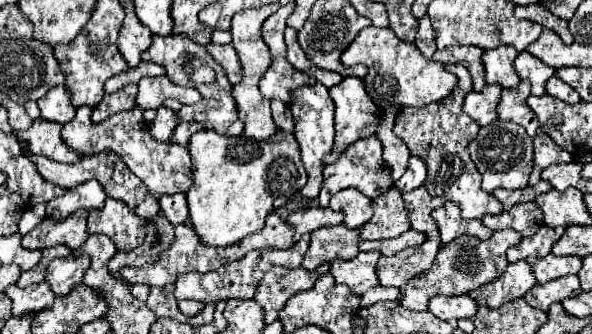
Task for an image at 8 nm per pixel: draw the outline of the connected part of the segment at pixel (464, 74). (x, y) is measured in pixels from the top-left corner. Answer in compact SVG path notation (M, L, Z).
M460 63L444 65L444 69L458 77L456 89L452 89L452 93L444 101L436 101L428 107L402 107L396 117L394 133L404 139L412 155L418 155L426 161L428 177L424 181L424 187L432 197L444 197L458 203L464 219L480 219L486 213L500 213L504 211L504 207L500 205L500 201L496 201L492 193L484 193L480 189L480 171L468 155L468 143L476 139L480 129L480 125L476 125L476 121L472 121L462 111L462 101L466 93L472 91L472 77L468 69Z

